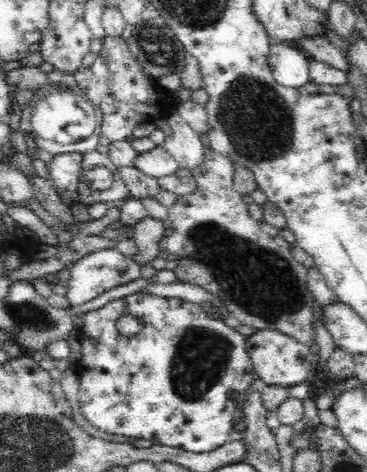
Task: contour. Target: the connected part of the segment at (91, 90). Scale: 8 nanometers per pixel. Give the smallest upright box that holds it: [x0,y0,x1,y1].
[74,34,178,143]

